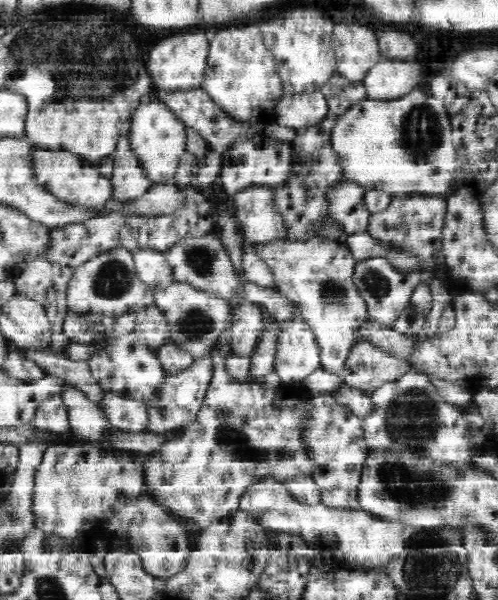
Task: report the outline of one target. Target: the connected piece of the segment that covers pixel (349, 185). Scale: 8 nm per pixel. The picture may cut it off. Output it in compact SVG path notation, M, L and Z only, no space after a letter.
M345 178L326 192L327 214L344 224L347 236L366 232L371 216L366 208L366 193L360 183Z

